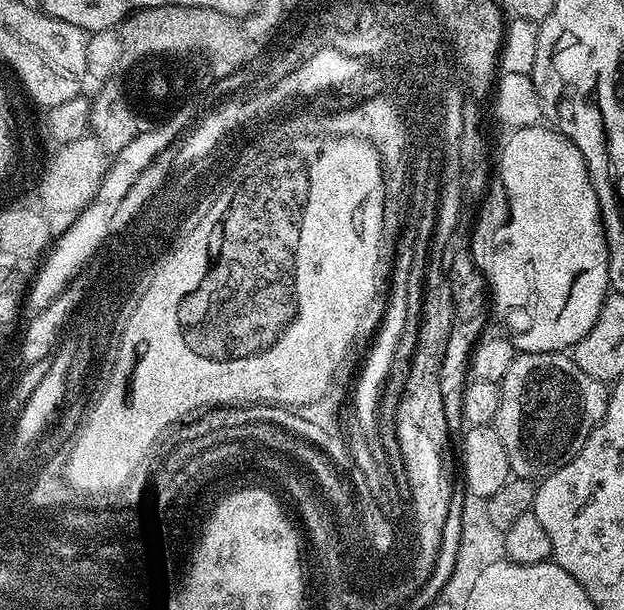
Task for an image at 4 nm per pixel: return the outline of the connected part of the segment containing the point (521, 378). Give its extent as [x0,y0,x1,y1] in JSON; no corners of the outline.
[494,351,608,481]

